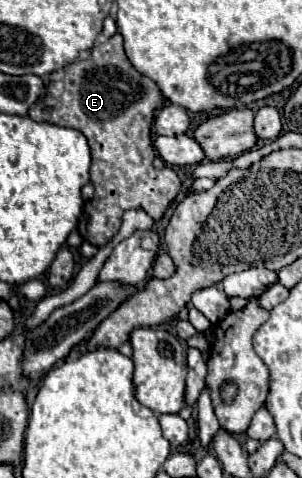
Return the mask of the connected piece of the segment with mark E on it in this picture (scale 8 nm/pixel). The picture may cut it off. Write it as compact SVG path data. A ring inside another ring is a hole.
M115 34L113 38L109 38L107 42L103 42L103 44L95 44L93 46L93 50L89 52L89 58L85 58L85 60L77 60L77 62L73 62L67 70L65 70L65 74L63 74L63 78L61 80L57 80L57 82L51 82L49 86L47 86L47 94L45 94L45 98L43 100L37 100L31 108L29 108L29 118L33 118L35 122L49 122L49 124L55 124L55 126L67 126L67 128L75 128L75 130L79 130L79 132L83 132L83 136L87 138L87 142L89 142L89 148L91 148L91 158L93 158L93 164L91 164L91 184L95 186L95 196L85 204L85 240L87 242L91 242L93 246L97 246L97 248L101 248L101 246L105 246L117 232L119 232L119 228L121 228L121 216L123 216L123 212L125 210L129 210L129 208L143 208L155 222L157 220L161 220L163 218L163 214L167 212L167 208L169 208L169 204L177 198L177 194L181 192L181 188L183 188L183 184L181 184L181 178L177 176L177 172L173 170L173 168L169 168L169 166L165 166L165 168L161 168L161 170L157 170L153 164L151 164L151 156L155 156L155 150L153 150L153 142L151 142L151 124L153 124L153 118L155 118L155 108L159 106L159 102L161 102L161 92L159 92L159 88L149 80L149 78L145 78L145 76L141 76L133 66L131 66L131 62L127 60L127 56L125 56L125 50L123 50L123 38L121 38L121 34ZM147 92L149 92L149 126L147 126L147 114L143 112L143 108L145 108L145 96L147 96Z

